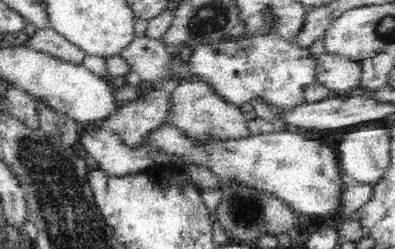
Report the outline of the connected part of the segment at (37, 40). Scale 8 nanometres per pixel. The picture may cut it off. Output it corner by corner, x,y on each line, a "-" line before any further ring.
51,28
37,30
25,41
25,45
63,58
73,65
83,65
83,59
86,55
81,48

